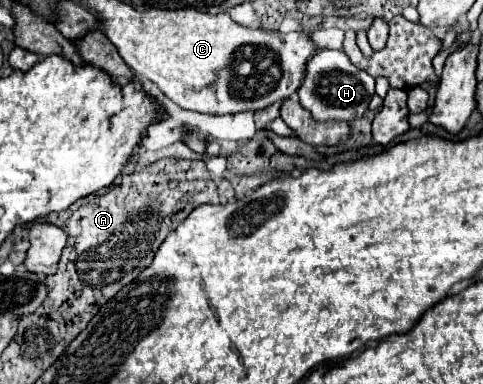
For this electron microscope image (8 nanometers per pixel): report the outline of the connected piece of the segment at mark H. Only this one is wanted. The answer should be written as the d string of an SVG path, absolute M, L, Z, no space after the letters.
M318 49L306 65L304 81L298 89L298 99L310 111L314 121L352 121L364 115L374 95L374 79L366 71L356 69L344 51Z

